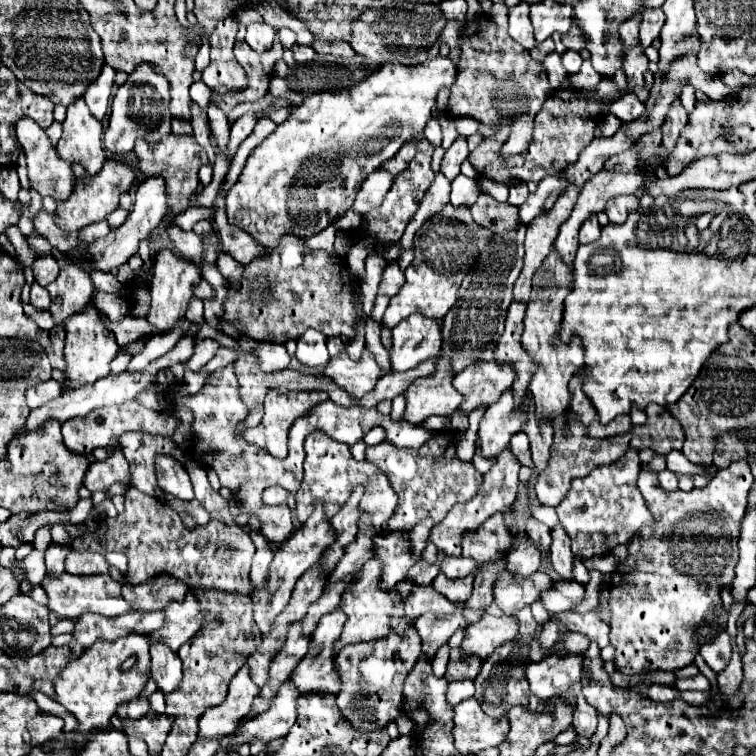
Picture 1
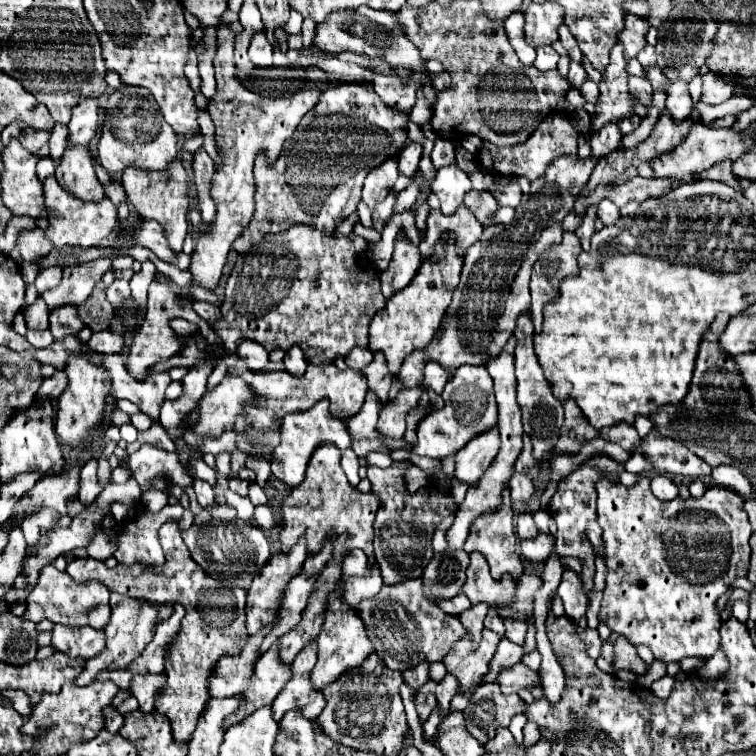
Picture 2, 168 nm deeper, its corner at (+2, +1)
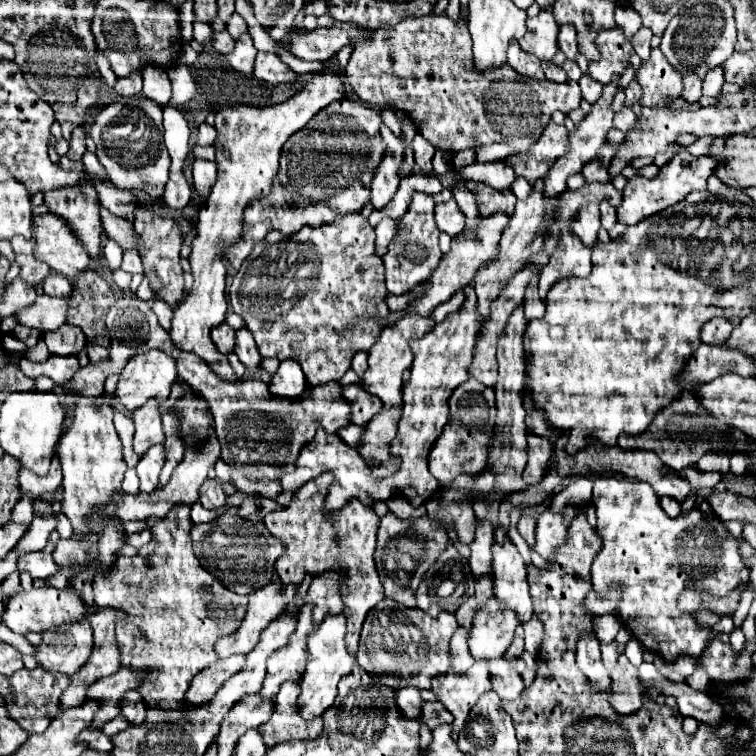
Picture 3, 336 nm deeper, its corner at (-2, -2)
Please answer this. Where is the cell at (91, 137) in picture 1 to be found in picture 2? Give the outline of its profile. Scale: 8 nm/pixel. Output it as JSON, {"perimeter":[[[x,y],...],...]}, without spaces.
{"perimeter":[[[66,145],[66,151],[56,169],[56,181],[80,201],[100,201],[104,189],[94,173],[92,155],[88,147]]]}

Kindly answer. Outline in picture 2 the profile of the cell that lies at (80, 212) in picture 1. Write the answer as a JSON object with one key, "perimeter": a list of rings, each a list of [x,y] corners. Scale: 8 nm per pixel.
{"perimeter":[[[50,175],[44,183],[44,193],[46,193],[46,207],[50,209],[48,213],[48,229],[46,237],[54,243],[54,249],[62,253],[64,247],[80,247],[80,249],[90,249],[90,247],[106,247],[106,243],[114,241],[114,237],[108,237],[114,233],[118,219],[116,219],[116,207],[108,197],[104,197],[100,203],[82,203],[80,199],[72,197],[66,193],[54,175]]]}

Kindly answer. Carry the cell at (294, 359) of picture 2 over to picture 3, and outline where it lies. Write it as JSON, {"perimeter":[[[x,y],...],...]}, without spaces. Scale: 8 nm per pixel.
{"perimeter":[[[286,358],[280,362],[278,372],[270,380],[270,392],[274,396],[286,396],[286,398],[298,398],[306,390],[306,376],[300,368],[300,364],[292,358]]]}

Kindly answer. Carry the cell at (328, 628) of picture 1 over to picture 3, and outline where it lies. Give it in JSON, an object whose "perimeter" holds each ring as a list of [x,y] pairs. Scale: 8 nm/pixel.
{"perimeter":[[[298,704],[294,706],[276,706],[274,714],[268,722],[260,726],[262,736],[266,736],[266,746],[276,746],[286,740],[308,740],[316,738],[322,732],[320,724],[322,716],[316,716],[312,720],[304,720],[300,716]]]}

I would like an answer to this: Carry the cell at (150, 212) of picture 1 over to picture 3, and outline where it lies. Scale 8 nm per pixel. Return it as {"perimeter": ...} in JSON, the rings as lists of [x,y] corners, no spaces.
{"perimeter":[[[42,294],[36,298],[36,302],[30,308],[18,310],[16,316],[18,316],[20,324],[48,332],[48,330],[60,328],[66,322],[68,308],[70,308],[70,296],[68,298],[52,298],[52,296]]]}

